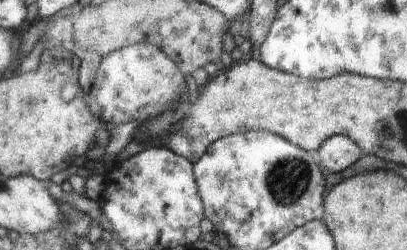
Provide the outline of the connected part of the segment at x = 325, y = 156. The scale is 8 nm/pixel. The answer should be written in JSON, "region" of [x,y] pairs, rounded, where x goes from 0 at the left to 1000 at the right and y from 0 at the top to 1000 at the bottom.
{"region":[[[835,540],[806,552],[806,568],[796,568],[776,616],[789,664],[808,692],[835,692],[892,624],[889,592],[872,560]]]}

